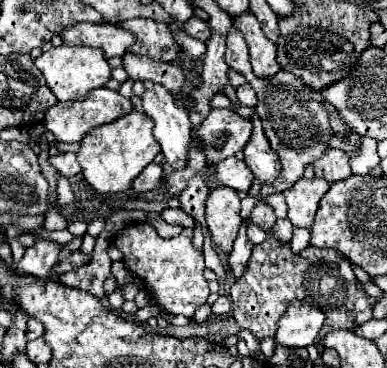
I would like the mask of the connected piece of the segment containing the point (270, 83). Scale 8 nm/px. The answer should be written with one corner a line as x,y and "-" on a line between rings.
232,26
230,36
228,36
226,64
230,68
234,68
236,72
240,72
246,78
246,82
254,86
256,96
258,96
256,114
260,116
262,126
264,126
264,134
266,134
272,150
278,154
280,164
282,164
282,172
274,182
262,184
262,188
256,196
246,196
244,200
241,200
241,217
249,218
252,208
258,204
258,198
284,192
284,190
292,188
304,176
304,168
310,166
312,162
316,162
330,148
328,140
334,136
334,132
332,132
332,126
328,120
328,110
322,106
322,102
312,100
312,96
308,94
310,90
306,90
304,82
298,80
294,74
280,70
272,78
256,78
254,76
250,60
248,60
248,46
246,46
240,30
236,30
234,26

